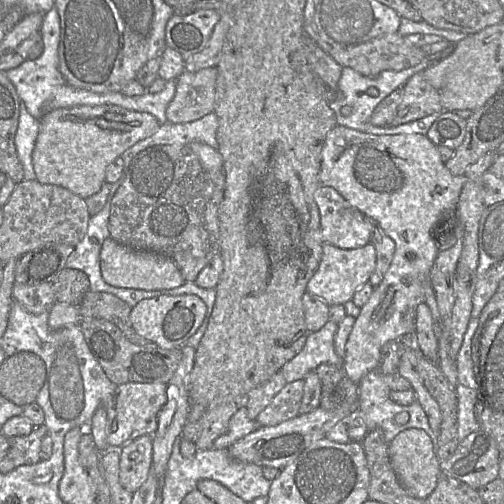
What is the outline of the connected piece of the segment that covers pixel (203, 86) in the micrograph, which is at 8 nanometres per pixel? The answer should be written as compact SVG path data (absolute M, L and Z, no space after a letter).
M216 67L196 72L184 71L175 80L175 95L166 109L167 121L175 124L188 123L212 113L216 80Z

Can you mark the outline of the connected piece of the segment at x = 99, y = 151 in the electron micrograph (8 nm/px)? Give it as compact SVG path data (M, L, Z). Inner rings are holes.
M116 105L75 106L49 112L39 120L32 152L36 180L61 186L87 199L101 189L107 167L131 146L154 134L160 126L149 113Z

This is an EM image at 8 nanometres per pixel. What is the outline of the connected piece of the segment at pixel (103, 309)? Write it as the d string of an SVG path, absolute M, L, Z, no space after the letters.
M89 290L78 305L81 317L94 317L114 323L133 344L155 345L140 336L130 321L131 308L125 301L108 292Z

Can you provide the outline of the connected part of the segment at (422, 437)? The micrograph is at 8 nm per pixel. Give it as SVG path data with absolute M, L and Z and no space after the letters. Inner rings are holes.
M419 428L403 430L389 443L388 452L391 466L401 486L410 496L426 499L435 489L440 473L440 461L431 437Z

